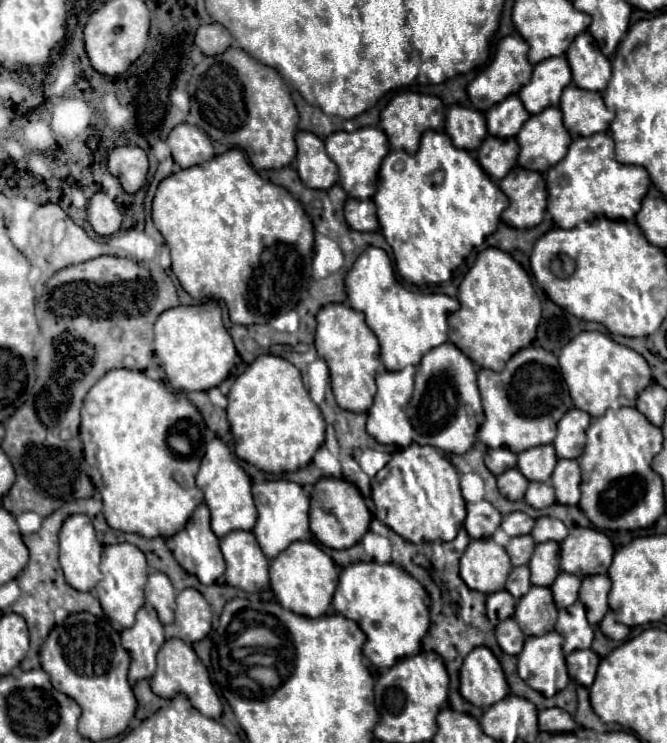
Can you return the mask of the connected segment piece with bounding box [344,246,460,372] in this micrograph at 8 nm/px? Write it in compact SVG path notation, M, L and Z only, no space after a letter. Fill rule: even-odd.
M368 246L358 260L352 264L352 268L346 274L344 280L344 290L348 296L348 306L356 312L362 312L366 316L366 324L368 328L376 334L378 342L380 342L380 358L386 366L386 370L402 370L410 364L420 364L422 356L430 350L436 348L440 344L444 344L448 340L448 314L456 312L460 308L458 300L446 294L414 294L410 290L406 290L394 276L392 270L392 262L388 258L388 254L382 248L376 246Z

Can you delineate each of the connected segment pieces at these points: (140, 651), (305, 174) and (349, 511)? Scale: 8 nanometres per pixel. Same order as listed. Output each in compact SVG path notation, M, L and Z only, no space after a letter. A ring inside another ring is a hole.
M144 604L136 614L136 624L122 630L122 646L130 654L130 684L138 680L152 678L156 672L156 652L164 644L164 628L158 620L158 614L150 604Z
M312 132L296 134L298 146L298 174L308 188L328 190L338 180L338 166L326 154L322 138Z
M322 478L314 486L312 508L310 508L310 530L324 546L336 548L336 550L352 548L368 532L370 518L372 514L368 512L358 488L352 486L350 482L336 480L336 478Z

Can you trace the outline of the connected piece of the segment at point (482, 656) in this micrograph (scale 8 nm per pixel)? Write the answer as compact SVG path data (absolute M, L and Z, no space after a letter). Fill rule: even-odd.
M474 648L460 668L460 694L474 706L490 708L510 694L496 656L486 648Z

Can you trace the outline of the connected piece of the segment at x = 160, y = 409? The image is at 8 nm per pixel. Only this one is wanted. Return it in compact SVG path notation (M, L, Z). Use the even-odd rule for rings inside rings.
M110 370L110 372L106 372L90 388L88 396L84 398L80 438L82 438L82 446L84 446L84 460L90 466L90 478L94 482L94 486L98 488L100 496L102 496L102 504L104 504L102 512L104 512L104 518L110 524L110 528L120 530L120 532L134 532L134 534L140 534L144 538L156 538L156 536L170 538L170 536L174 536L176 532L180 532L186 526L186 520L190 518L190 514L194 512L194 508L204 500L202 492L194 484L194 476L196 476L200 460L204 456L206 424L204 424L198 408L194 408L194 404L190 404L190 400L186 398L186 394L182 394L182 392L170 392L164 382L156 382L156 380L148 378L144 372L132 372L132 370Z

